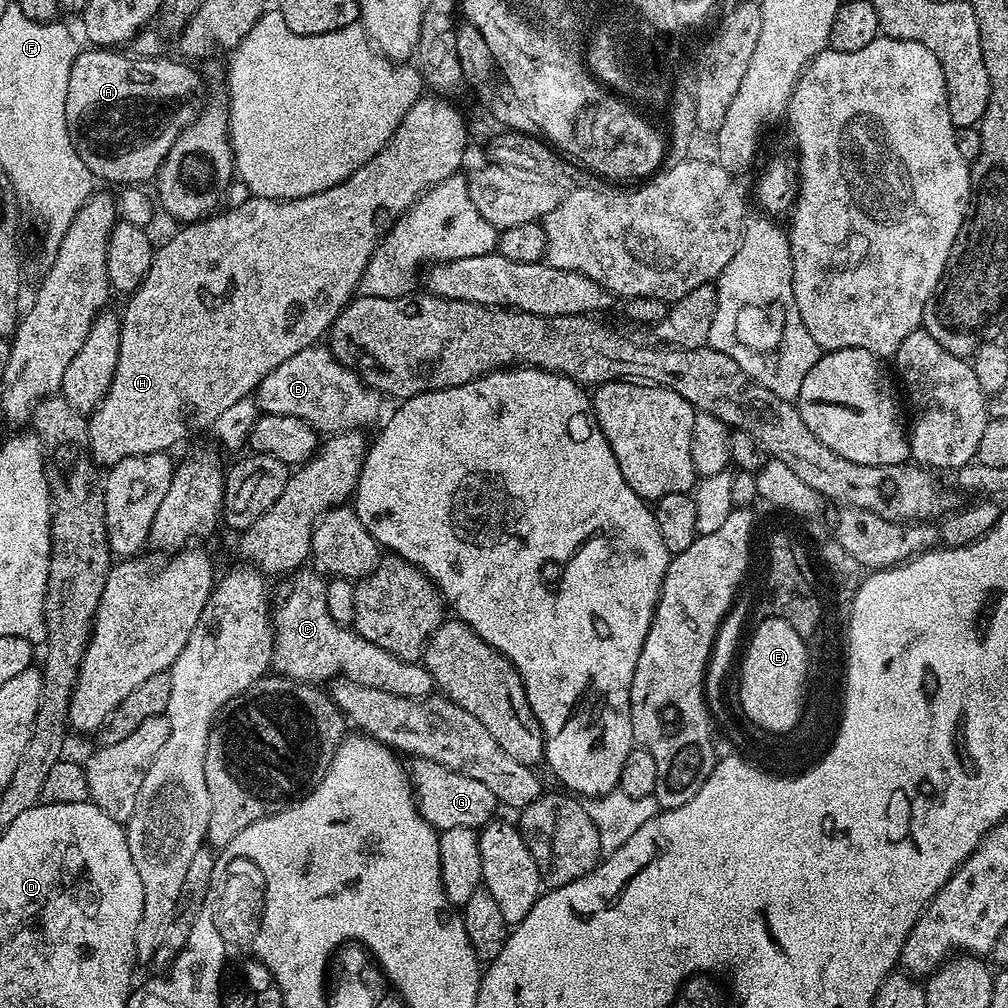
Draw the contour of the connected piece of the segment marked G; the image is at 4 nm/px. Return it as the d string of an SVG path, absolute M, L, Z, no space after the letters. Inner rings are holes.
M413 759L410 764L410 779L412 790L416 797L416 809L422 818L440 832L453 829L456 826L470 827L479 830L485 824L491 824L497 819L498 801L494 790L482 786L474 778L455 773L438 762L423 759Z

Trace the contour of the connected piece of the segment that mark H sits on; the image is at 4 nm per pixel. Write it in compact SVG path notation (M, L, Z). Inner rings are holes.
M436 94L421 95L420 99L410 106L410 110L402 118L399 128L388 140L386 147L378 154L374 154L370 162L354 170L354 174L350 174L350 178L346 178L338 186L297 200L271 200L249 195L248 200L240 205L229 207L229 212L221 211L203 220L185 223L181 227L184 228L181 232L174 233L161 248L159 245L155 249L150 270L135 292L127 297L128 305L125 306L124 312L122 311L120 349L110 390L102 398L99 406L87 417L88 447L97 465L111 466L122 462L127 456L149 456L151 452L167 453L168 448L198 435L203 428L211 429L218 414L222 414L226 406L234 406L234 402L238 402L243 396L252 396L256 385L262 378L266 378L266 374L270 374L270 370L298 354L298 350L313 347L319 341L316 339L320 335L321 339L331 329L336 315L359 289L363 271L366 270L371 256L375 253L376 245L380 243L386 230L391 228L432 185L442 183L446 178L461 171L464 147L468 144L468 128L464 125L463 114L450 101L439 98L441 97ZM268 244L276 244L276 252L272 252Z

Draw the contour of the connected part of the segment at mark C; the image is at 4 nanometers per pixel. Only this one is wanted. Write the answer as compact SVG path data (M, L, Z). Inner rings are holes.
M316 570L304 571L285 575L270 596L274 629L272 668L279 675L311 686L320 686L323 680L328 682L341 676L374 690L386 690L415 700L433 695L432 676L423 663L400 660L394 653L360 637L351 627L335 621L327 609L325 577Z

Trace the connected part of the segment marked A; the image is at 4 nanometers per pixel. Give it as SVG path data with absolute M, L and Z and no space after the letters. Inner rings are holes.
M88 46L77 51L74 58L74 66L70 66L70 86L66 86L66 126L70 130L70 138L86 166L92 171L93 177L109 180L115 186L127 186L129 184L143 185L151 181L156 175L156 171L162 166L166 154L170 154L170 146L186 130L186 126L191 124L194 117L199 113L202 107L200 96L200 76L188 64L179 64L176 60L164 60L165 58L149 58L139 54L127 56L124 50L113 50L108 46Z

